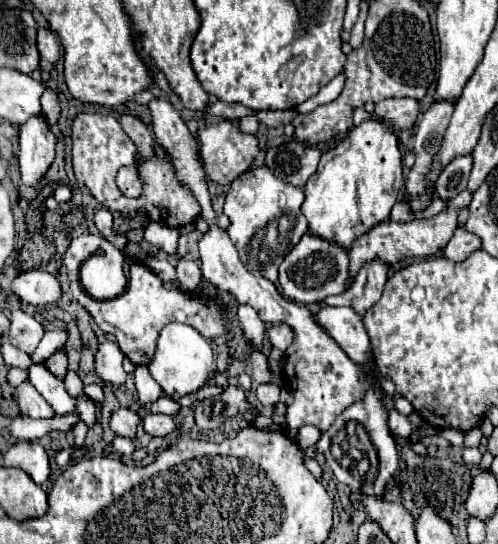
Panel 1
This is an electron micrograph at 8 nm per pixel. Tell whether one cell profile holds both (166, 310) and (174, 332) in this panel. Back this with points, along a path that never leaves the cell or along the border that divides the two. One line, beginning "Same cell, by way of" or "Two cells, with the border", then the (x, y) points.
Two cells, with the border (148, 367), (155, 354), (160, 330), (163, 330), (163, 327), (167, 326), (170, 322), (188, 324), (188, 326), (198, 330), (204, 338), (212, 341)

